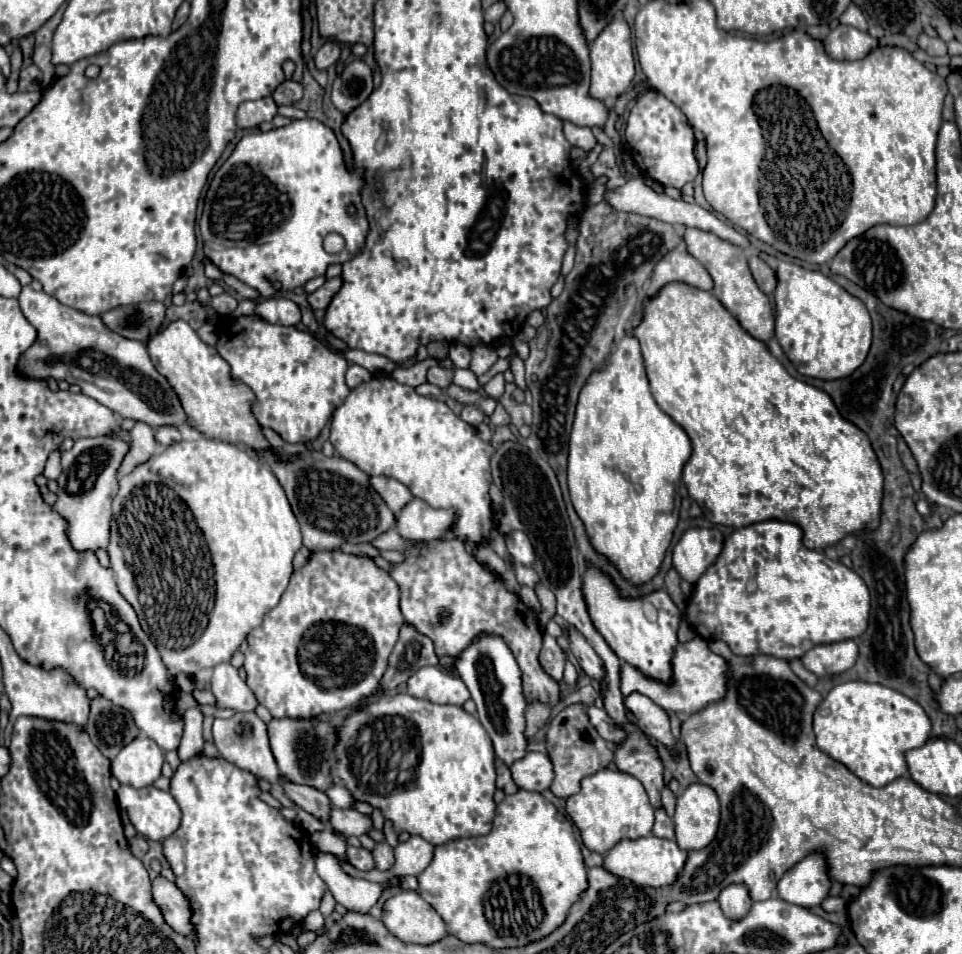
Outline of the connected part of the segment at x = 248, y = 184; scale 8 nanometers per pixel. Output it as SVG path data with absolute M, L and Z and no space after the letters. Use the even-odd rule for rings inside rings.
M303 118L269 132L245 134L235 146L233 154L215 172L205 196L205 208L199 222L205 256L223 274L239 278L247 286L259 290L259 294L265 298L277 292L273 288L273 282L279 282L283 286L283 292L303 286L307 280L323 276L327 266L341 264L353 258L355 252L363 246L369 224L361 206L361 186L363 172L349 172L345 168L343 152L333 130L319 120ZM351 204L355 206L355 214L349 214L347 210ZM331 232L337 232L345 238L345 248L339 254L327 254L323 250L323 238Z

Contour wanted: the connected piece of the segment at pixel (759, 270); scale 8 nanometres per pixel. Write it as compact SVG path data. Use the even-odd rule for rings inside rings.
M751 256L749 258L749 268L753 272L753 278L757 282L757 286L767 294L771 296L775 292L775 272L769 268L769 264L765 260L761 260L759 256Z

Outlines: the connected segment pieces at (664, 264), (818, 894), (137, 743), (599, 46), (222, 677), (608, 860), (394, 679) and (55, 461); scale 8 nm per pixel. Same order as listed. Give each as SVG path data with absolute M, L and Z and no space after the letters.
M685 250L667 252L655 264L653 274L651 274L651 284L645 292L645 296L653 298L669 282L685 282L685 284L699 288L699 290L711 290L713 288L713 280L709 276L709 272L703 268L703 264L699 260L695 260Z
M809 854L777 882L779 898L801 908L819 906L827 898L829 888L831 880L823 854Z
M137 736L131 744L121 748L121 752L111 762L111 774L121 782L135 788L153 784L161 776L163 750L147 736Z
M613 20L609 26L603 28L603 32L589 44L589 58L591 58L591 86L589 96L601 102L611 102L617 96L621 96L633 76L635 76L635 58L633 58L633 46L631 46L631 32L625 20Z
M229 662L217 664L213 668L211 690L217 696L219 708L233 708L237 712L245 712L245 710L255 710L257 706L253 692L245 684L245 680L241 680L237 668L231 666Z
M643 836L641 840L621 840L603 856L603 868L619 878L629 878L639 886L669 886L677 880L683 864L687 860L687 852L679 850L675 840L663 840L657 836Z
M405 624L389 656L389 666L381 678L379 692L393 692L423 666L437 666L433 642L427 636L419 634L413 626Z
M56 450L49 455L43 471L43 475L49 480L57 480L62 471L61 452Z

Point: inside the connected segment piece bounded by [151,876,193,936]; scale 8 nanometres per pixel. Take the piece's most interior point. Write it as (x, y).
(173, 905)

